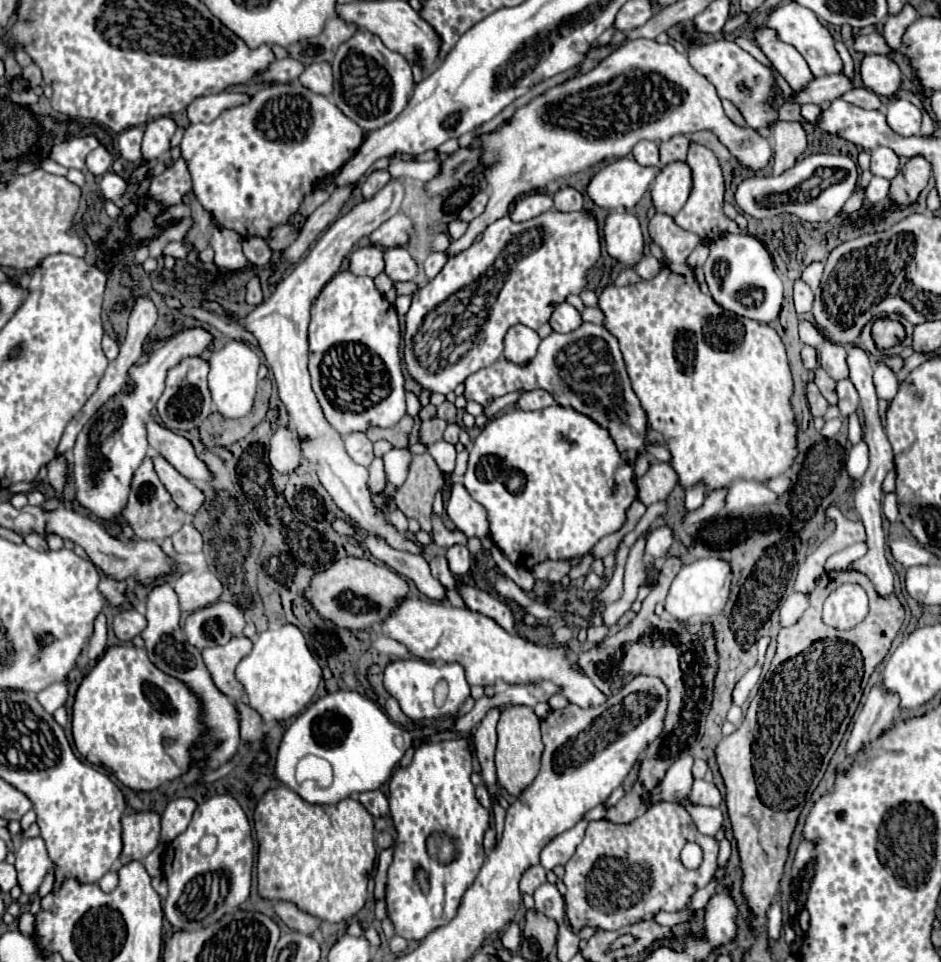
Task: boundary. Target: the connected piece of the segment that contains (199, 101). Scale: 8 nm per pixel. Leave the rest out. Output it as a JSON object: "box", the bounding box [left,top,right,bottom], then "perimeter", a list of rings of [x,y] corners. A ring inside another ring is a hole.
{"box":[188,92,250,124],"perimeter":[[[220,92],[220,94],[202,96],[202,98],[196,98],[188,106],[188,118],[190,118],[192,124],[196,124],[196,122],[212,122],[224,110],[234,108],[238,104],[246,104],[246,100],[250,100],[250,96],[242,94],[242,92]]]}

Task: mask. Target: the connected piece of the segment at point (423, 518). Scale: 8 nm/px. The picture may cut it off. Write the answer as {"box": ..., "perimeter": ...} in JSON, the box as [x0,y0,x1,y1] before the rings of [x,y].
{"box":[394,454,444,532],"perimeter":[[[428,454],[416,456],[410,464],[410,474],[404,482],[404,488],[400,488],[394,496],[396,506],[408,516],[420,522],[420,528],[426,532],[432,532],[430,514],[432,514],[432,502],[436,490],[440,490],[444,480],[434,480],[432,474],[432,458]]]}

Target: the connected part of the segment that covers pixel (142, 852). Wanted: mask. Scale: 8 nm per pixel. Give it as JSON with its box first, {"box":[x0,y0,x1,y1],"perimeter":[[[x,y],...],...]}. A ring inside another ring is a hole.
{"box":[122,812,160,864],"perimeter":[[[134,812],[122,818],[122,864],[130,860],[146,858],[160,840],[160,814],[158,812]]]}

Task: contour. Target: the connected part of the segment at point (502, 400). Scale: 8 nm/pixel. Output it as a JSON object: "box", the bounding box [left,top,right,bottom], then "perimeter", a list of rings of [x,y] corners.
{"box":[484,391,524,419],"perimeter":[[[516,391],[495,399],[491,404],[484,408],[486,416],[491,419],[495,417],[504,407],[515,403],[524,391]]]}

